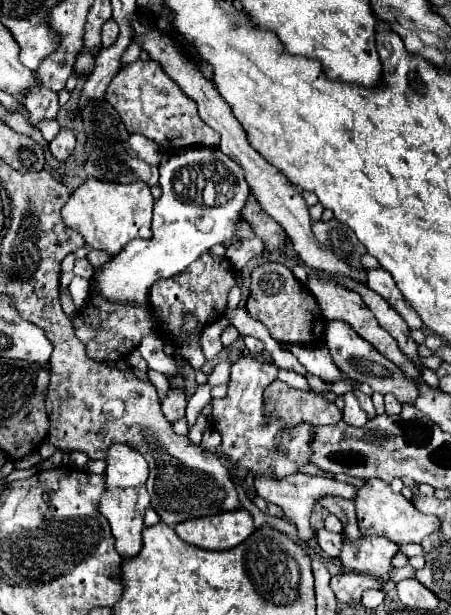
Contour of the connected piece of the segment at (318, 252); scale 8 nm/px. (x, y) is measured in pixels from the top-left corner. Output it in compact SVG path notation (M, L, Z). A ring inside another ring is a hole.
M138 16L134 18L134 38L136 36L142 36L144 38L144 50L150 54L152 60L160 62L162 68L168 72L168 76L198 104L198 114L200 118L204 118L204 122L208 126L212 126L218 134L220 134L220 150L224 154L228 154L232 160L236 160L244 172L246 172L246 180L254 192L254 198L258 200L258 204L264 208L266 214L270 214L288 234L288 238L292 240L294 244L294 250L296 254L300 256L300 260L314 268L314 270L324 270L324 272L334 272L334 274L342 274L342 276L352 276L360 282L366 282L366 274L364 272L358 272L354 270L352 266L348 266L346 262L338 260L326 246L320 246L320 242L316 242L314 234L312 234L312 222L310 222L310 214L308 214L308 206L300 194L300 190L296 186L292 186L288 182L288 178L276 170L258 150L252 148L252 144L248 142L246 134L244 134L244 128L240 126L240 122L236 120L236 116L228 110L228 102L224 102L224 98L220 98L220 92L210 84L210 80L206 80L200 70L196 68L194 62L190 62L188 58L184 58L180 54L180 50L174 46L172 38L158 32L158 30L152 30L148 26L144 26Z

